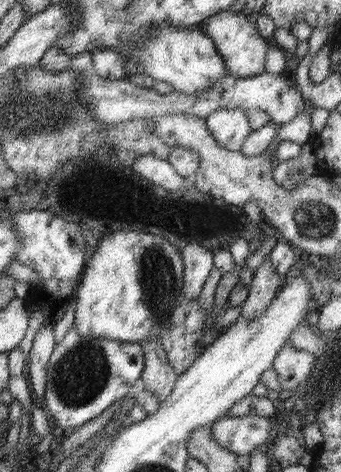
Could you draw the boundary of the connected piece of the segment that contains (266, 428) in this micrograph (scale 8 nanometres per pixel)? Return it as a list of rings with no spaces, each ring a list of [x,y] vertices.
[[[249,415],[243,417],[224,417],[212,425],[212,438],[225,449],[234,454],[250,454],[254,449],[264,448],[264,442],[269,437],[271,427],[269,417]]]

